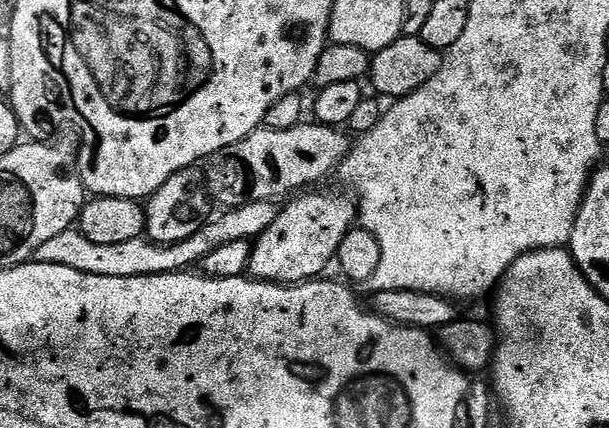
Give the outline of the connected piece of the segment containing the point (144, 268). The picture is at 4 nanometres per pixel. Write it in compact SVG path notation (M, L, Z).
M256 201L241 208L231 208L223 211L223 216L211 219L192 238L184 238L184 242L175 244L156 244L149 238L133 240L132 242L116 242L112 246L100 246L100 242L88 242L84 234L77 228L69 228L49 242L44 242L40 250L36 250L33 259L40 264L55 264L68 266L71 270L80 270L84 274L100 274L104 278L140 278L141 276L155 276L193 269L201 265L202 259L212 250L220 246L228 246L232 242L241 240L253 241L268 226L272 226L276 215L273 203Z

